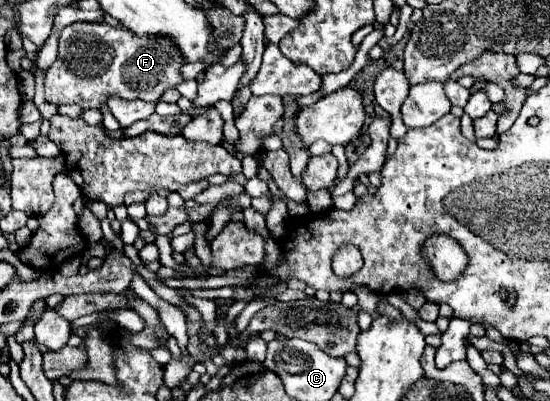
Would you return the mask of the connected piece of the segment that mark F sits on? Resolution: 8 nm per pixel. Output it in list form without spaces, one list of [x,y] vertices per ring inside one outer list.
[[[71,23],[63,29],[59,39],[59,57],[51,71],[45,75],[45,101],[53,105],[79,105],[83,109],[101,109],[107,103],[109,95],[119,95],[123,99],[143,99],[159,103],[167,89],[183,83],[181,67],[185,65],[179,49],[171,45],[171,41],[163,41],[163,37],[151,35],[135,35],[131,29],[119,25],[111,27],[107,23]]]

